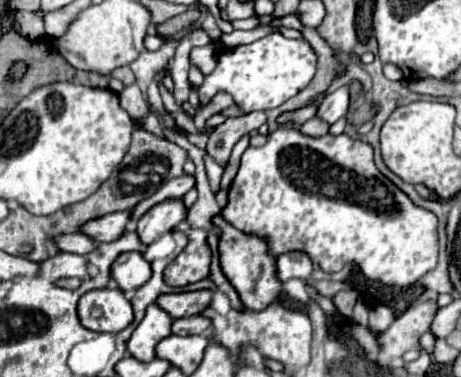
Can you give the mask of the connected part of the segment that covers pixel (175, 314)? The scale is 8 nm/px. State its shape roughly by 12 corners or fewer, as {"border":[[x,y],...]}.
{"border":[[212,290],[162,294],[156,304],[172,318],[200,314]]}

